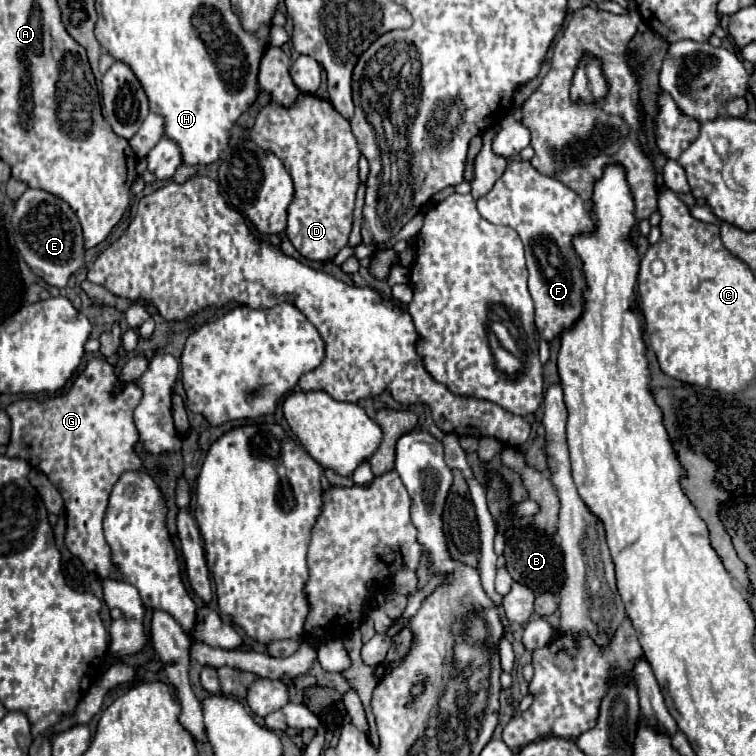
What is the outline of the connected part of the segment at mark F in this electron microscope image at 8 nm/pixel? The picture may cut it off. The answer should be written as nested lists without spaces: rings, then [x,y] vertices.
[[[509,160],[507,170],[503,176],[493,184],[493,188],[477,200],[477,210],[483,218],[487,218],[493,224],[507,224],[517,230],[523,246],[525,246],[525,258],[527,258],[527,270],[529,270],[529,292],[535,302],[535,326],[539,330],[539,336],[551,342],[555,336],[563,332],[573,320],[581,316],[581,290],[585,286],[585,278],[581,276],[581,260],[573,250],[573,236],[593,230],[591,214],[585,212],[585,204],[579,198],[577,192],[567,188],[557,178],[545,176],[537,172],[531,162],[527,160]]]

